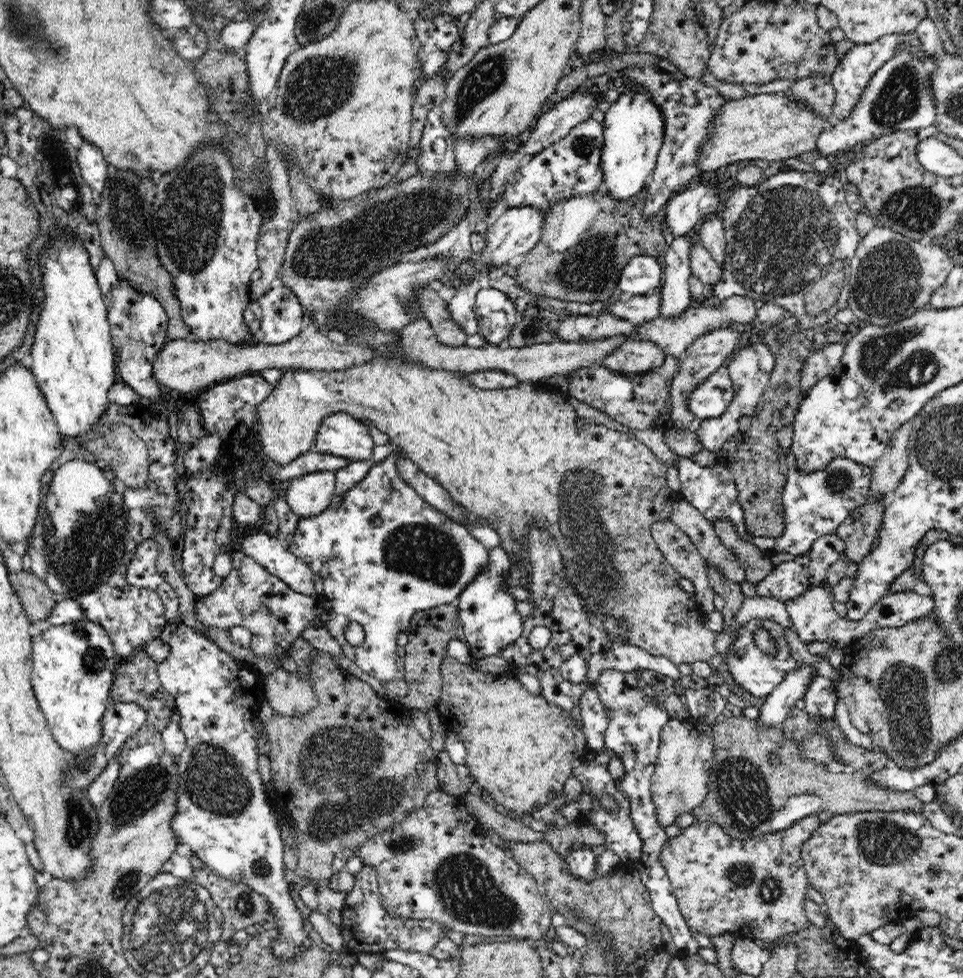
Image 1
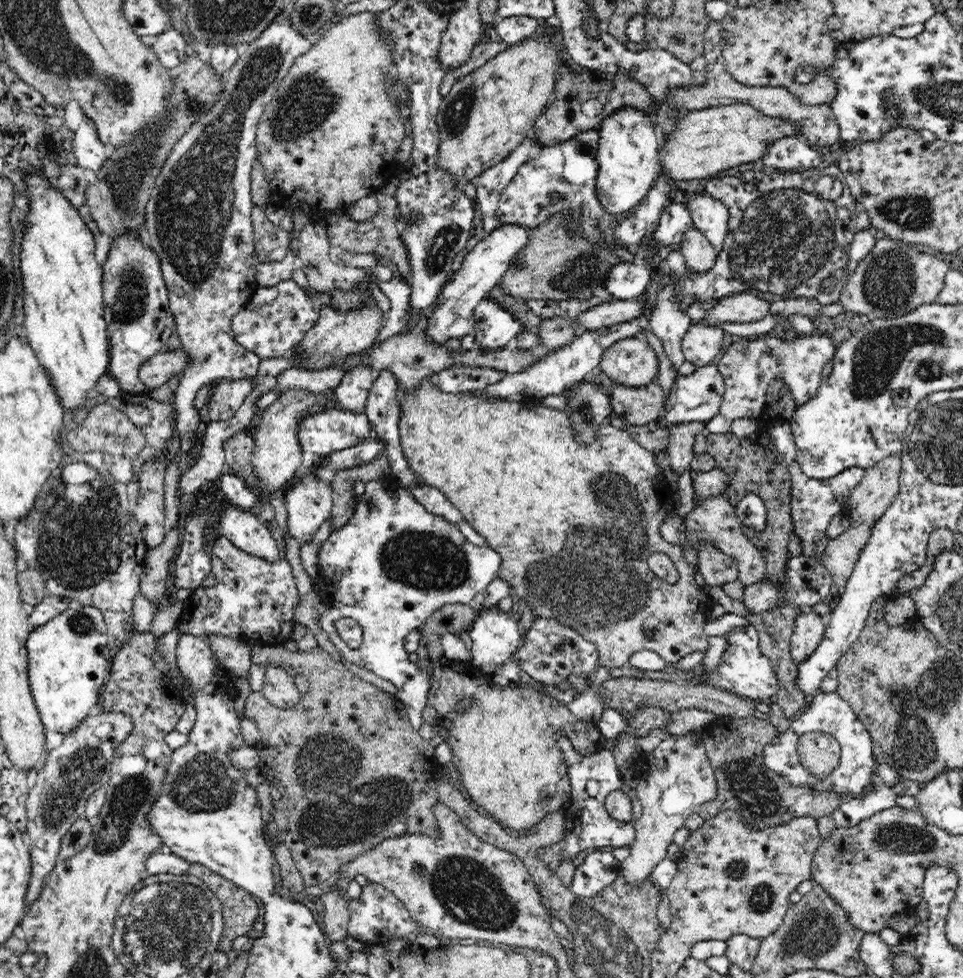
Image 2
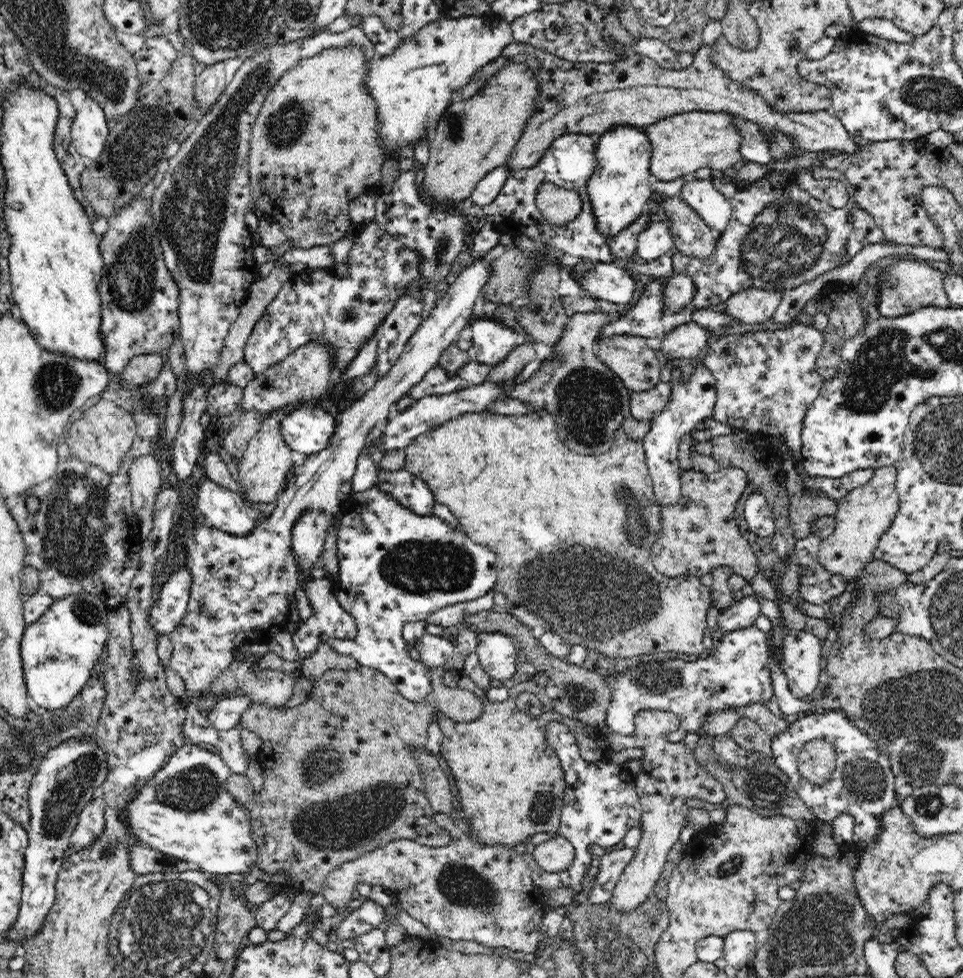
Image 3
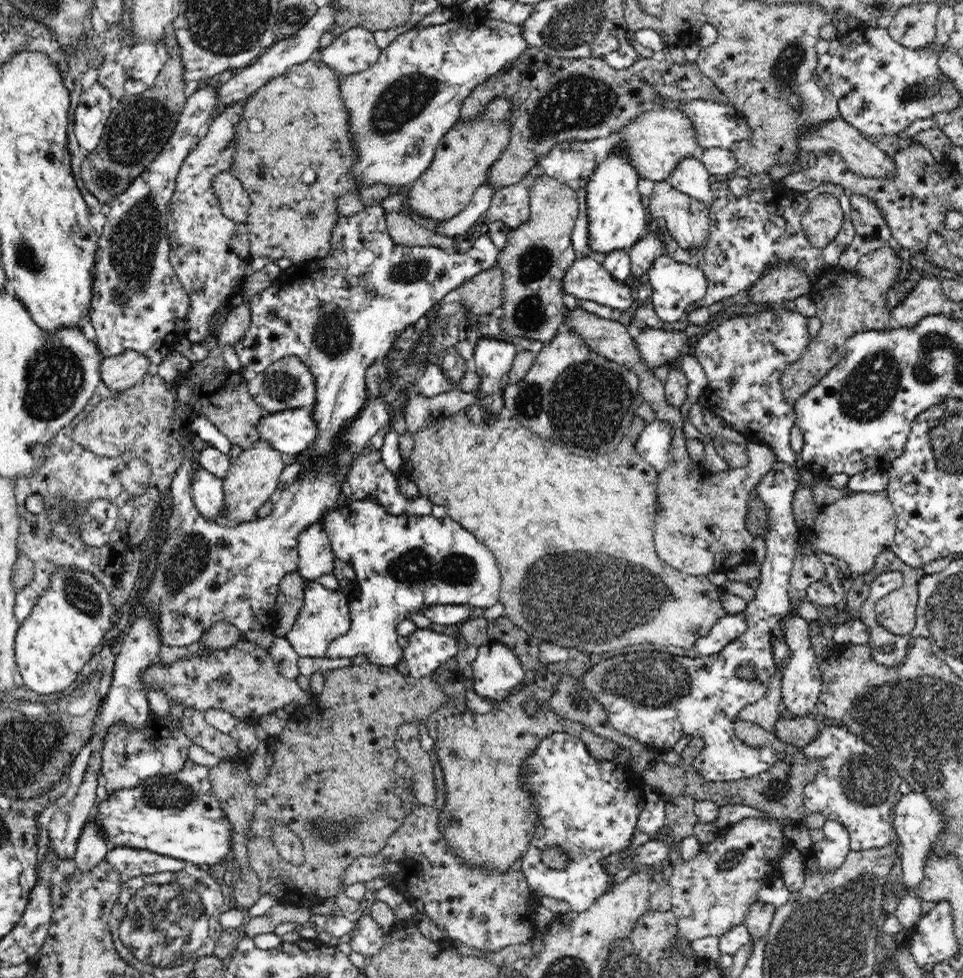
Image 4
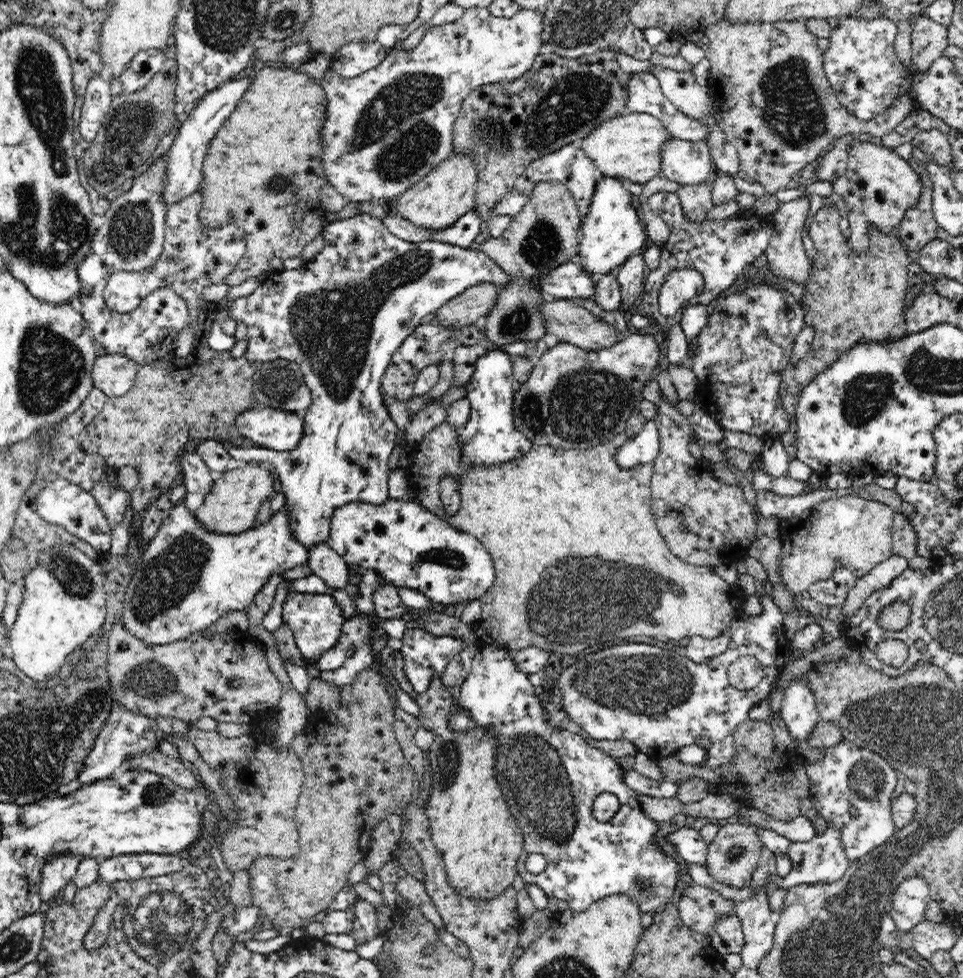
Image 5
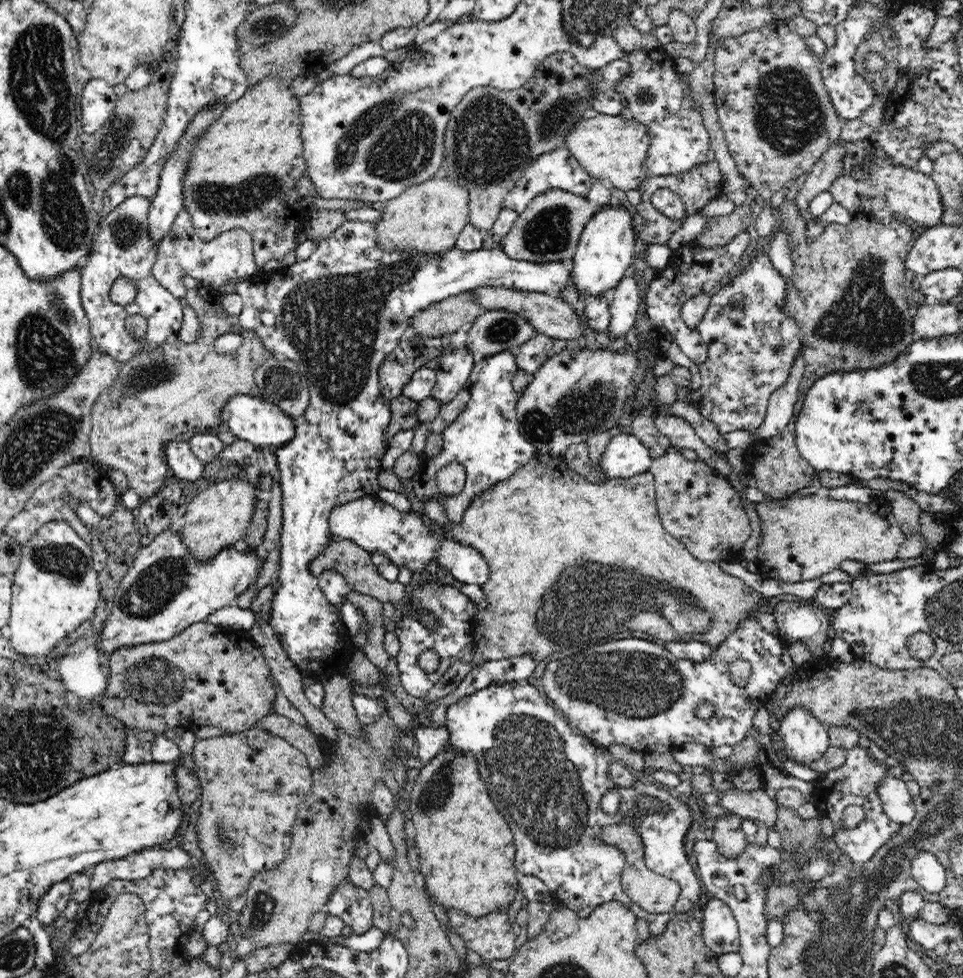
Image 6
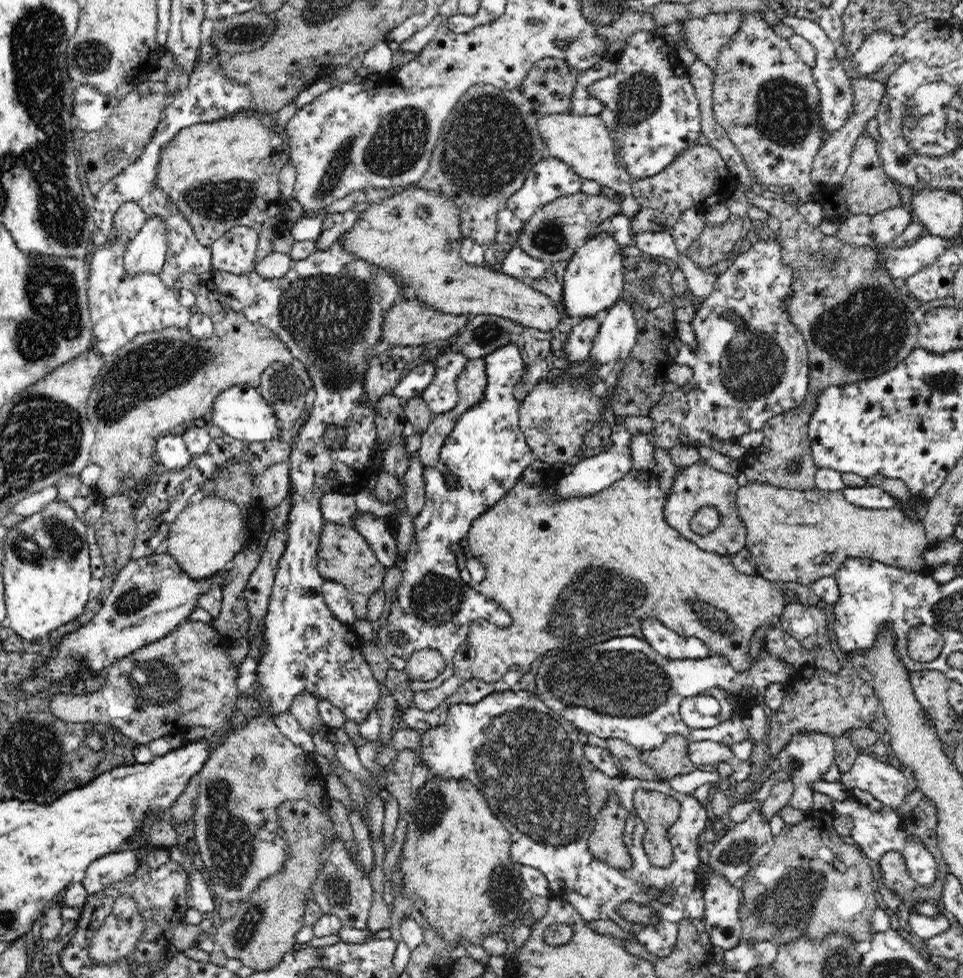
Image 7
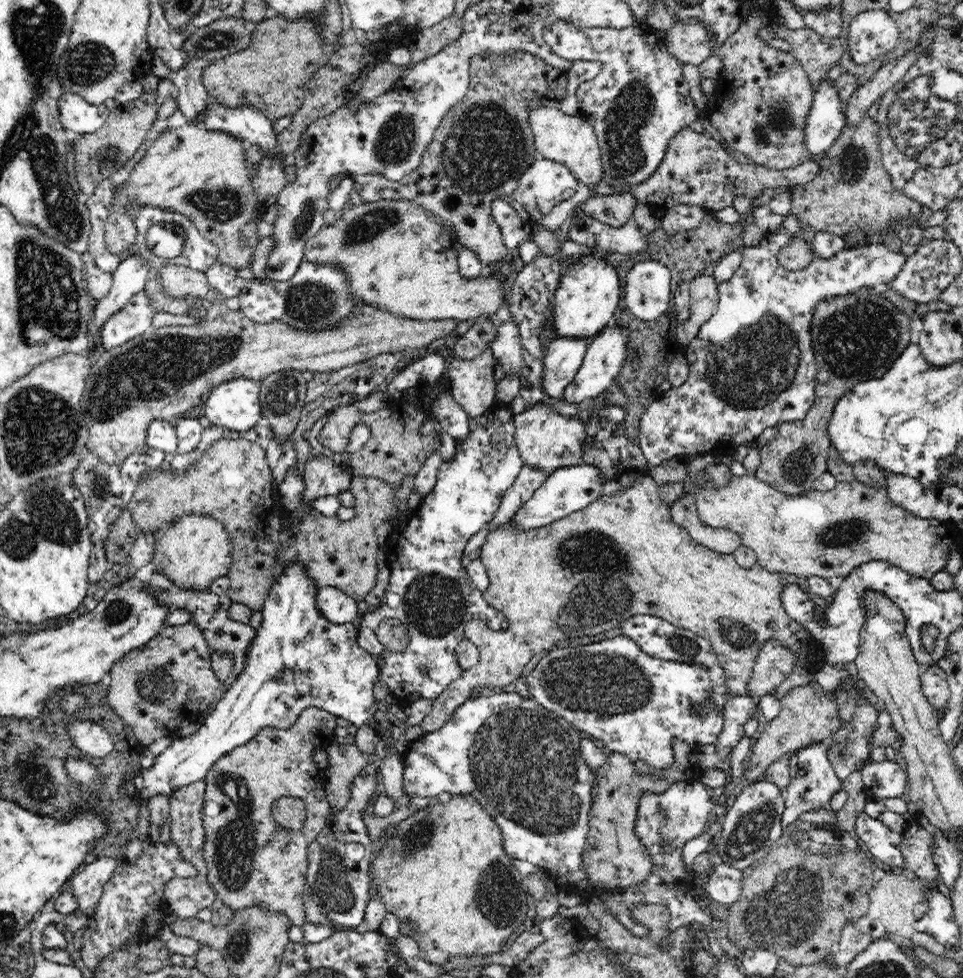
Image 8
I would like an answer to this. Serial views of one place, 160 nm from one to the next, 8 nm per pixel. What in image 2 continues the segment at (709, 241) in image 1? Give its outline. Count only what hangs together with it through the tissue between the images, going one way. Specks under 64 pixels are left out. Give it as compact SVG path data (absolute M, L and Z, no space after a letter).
M705 191L690 194L684 205L692 217L693 226L704 234L714 249L722 250L728 234L728 207Z

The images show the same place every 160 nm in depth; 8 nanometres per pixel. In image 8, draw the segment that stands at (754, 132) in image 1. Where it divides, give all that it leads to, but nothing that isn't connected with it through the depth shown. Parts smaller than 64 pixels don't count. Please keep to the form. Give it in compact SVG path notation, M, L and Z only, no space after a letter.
M541 106L529 115L535 154L564 164L581 184L598 184L604 177L600 146L594 128L582 116L568 116L557 106Z

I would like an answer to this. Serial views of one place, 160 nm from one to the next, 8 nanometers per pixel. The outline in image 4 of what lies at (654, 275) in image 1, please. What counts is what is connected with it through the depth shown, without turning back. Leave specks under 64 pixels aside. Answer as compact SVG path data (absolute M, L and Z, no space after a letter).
M598 257L575 259L562 281L564 294L592 300L621 312L628 310L636 299L635 286L614 279Z

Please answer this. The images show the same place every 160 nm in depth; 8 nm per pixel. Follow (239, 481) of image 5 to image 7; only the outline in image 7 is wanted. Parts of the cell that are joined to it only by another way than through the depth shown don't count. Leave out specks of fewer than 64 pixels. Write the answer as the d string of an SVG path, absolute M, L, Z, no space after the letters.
M206 494L200 502L182 510L170 524L167 552L178 561L186 575L193 580L204 580L224 571L224 565L240 552L246 537L246 520L240 507L232 500Z

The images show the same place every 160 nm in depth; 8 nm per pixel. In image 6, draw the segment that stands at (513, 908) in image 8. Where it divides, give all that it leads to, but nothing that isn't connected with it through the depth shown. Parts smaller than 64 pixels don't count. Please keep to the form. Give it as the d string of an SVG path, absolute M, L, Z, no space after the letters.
M444 747L415 776L413 790L406 800L410 807L410 825L415 841L415 853L425 884L426 896L440 903L445 910L456 909L472 917L494 911L508 911L519 888L514 867L516 845L506 819L492 802L487 786L480 777L478 761L472 755L462 755L452 747Z

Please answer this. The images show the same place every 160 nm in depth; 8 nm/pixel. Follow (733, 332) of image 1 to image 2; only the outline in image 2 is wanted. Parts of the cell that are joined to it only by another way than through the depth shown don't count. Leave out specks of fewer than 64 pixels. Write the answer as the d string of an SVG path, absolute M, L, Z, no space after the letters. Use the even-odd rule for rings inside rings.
M693 323L681 342L683 355L697 368L712 365L723 352L724 337L720 327ZM678 423L669 428L667 458L671 469L678 477L689 467L695 455L695 436L703 433L702 430L702 425L695 423Z

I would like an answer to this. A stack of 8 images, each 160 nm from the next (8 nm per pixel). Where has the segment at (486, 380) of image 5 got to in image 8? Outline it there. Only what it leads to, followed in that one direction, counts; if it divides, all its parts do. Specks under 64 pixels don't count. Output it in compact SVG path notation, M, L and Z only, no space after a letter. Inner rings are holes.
M515 320L503 321L498 326L498 336L491 344L495 360L494 379L496 384L505 377L520 377L522 373L521 338ZM496 403L482 416L469 420L469 435L455 442L455 454L449 461L444 461L438 472L437 481L420 503L417 509L404 518L390 533L382 546L389 564L389 588L382 602L372 607L366 614L360 615L358 626L358 645L367 653L383 658L378 679L389 686L394 704L405 709L416 699L426 697L435 700L446 687L464 672L456 659L456 648L464 637L465 626L474 619L482 620L493 631L509 627L502 612L498 612L483 598L483 592L475 588L469 580L466 569L462 569L462 552L468 540L479 530L485 529L494 518L506 490L514 484L524 460L514 441L514 412L509 405ZM382 620L400 620L407 629L410 643L404 652L392 652L379 644L376 630Z

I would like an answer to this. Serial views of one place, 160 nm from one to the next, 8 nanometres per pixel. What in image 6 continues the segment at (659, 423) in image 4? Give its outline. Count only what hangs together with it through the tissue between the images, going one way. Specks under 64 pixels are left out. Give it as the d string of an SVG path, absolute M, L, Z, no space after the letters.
M631 432L613 436L601 456L601 462L595 467L610 479L628 478L648 471L653 459L650 449Z

